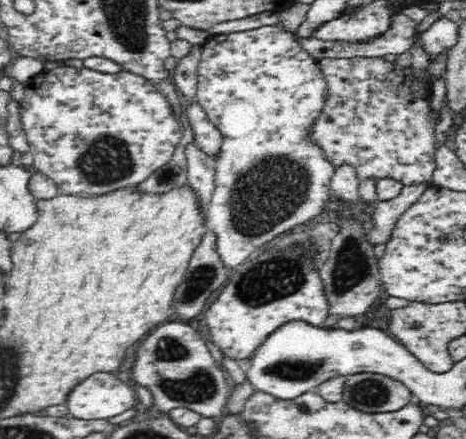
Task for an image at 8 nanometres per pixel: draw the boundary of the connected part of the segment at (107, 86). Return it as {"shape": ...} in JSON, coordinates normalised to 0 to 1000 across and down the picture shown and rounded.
{"shape":[[[124,150],[109,159],[90,159],[62,182],[54,194],[52,223],[43,237],[43,273],[47,292],[56,303],[62,326],[62,346],[71,362],[71,374],[84,394],[99,399],[124,426],[124,444],[159,446],[227,446],[232,440],[253,431],[288,428],[307,412],[313,412],[339,385],[345,385],[365,367],[378,330],[391,317],[391,285],[384,269],[373,260],[369,237],[361,223],[330,200],[330,191],[313,178],[283,164],[262,159],[253,166],[212,166],[208,159],[185,153],[159,155],[155,150]]]}

